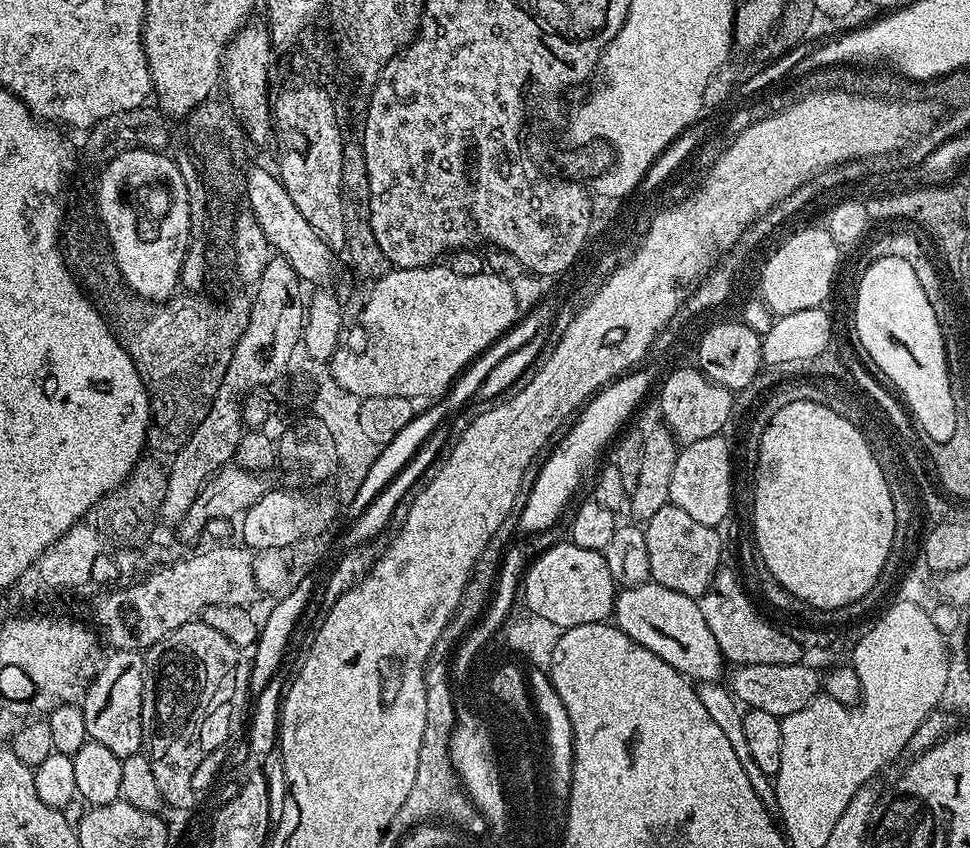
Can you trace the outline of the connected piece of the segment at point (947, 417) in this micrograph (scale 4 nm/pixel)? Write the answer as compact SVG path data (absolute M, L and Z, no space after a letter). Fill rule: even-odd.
M876 256L873 264L860 276L860 285L854 288L856 297L856 325L858 338L862 346L866 346L868 356L876 356L877 373L883 379L892 376L892 388L902 390L908 396L910 410L916 411L918 422L926 430L926 434L936 436L936 440L944 440L952 430L952 396L948 396L948 380L944 380L944 356L940 356L940 332L936 332L936 320L932 320L932 308L928 308L928 300L924 300L924 292L920 292L920 284L916 284L916 276L912 276L912 268L908 264L900 264L900 260L887 260L885 256Z

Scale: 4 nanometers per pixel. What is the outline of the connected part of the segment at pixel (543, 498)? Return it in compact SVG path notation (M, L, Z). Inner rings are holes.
M643 368L629 371L621 377L617 377L616 380L605 385L585 403L585 406L577 415L577 418L579 418L576 424L574 422L569 427L569 430L571 430L565 436L565 441L549 456L532 488L529 487L528 499L521 505L519 511L518 527L521 533L542 532L550 529L557 522L582 478L593 467L593 470L597 467L596 462L602 450L609 447L609 444L621 431L622 422L629 418L649 390L650 384L655 380L655 370Z

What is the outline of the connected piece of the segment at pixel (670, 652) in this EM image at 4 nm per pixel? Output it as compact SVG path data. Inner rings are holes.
M639 584L633 588L621 587L616 593L616 606L614 609L614 623L617 628L621 628L626 635L634 642L646 646L662 662L674 666L683 676L691 678L693 681L721 679L726 661L718 642L714 640L714 634L710 634L710 626L706 626L706 618L702 618L702 610L699 603L693 597L686 594L678 594L678 590L666 590L666 586L661 584Z

